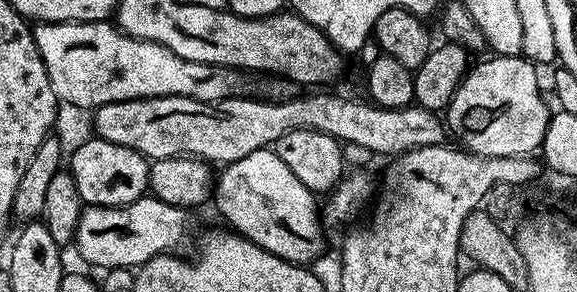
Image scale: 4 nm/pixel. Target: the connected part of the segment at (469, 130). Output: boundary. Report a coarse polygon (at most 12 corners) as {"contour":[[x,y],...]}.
{"contour":[[527,57],[473,64],[446,129],[477,157],[544,144],[550,108]]}

